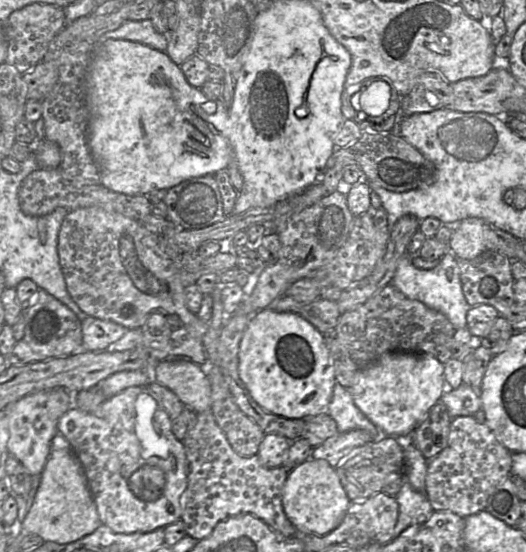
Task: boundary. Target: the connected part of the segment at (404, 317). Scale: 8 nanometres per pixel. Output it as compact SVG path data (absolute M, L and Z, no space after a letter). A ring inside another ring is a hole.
M392 284L353 310L342 313L335 326L336 336L328 346L337 383L348 389L356 373L387 351L428 353L441 363L451 358L455 328L448 318L422 302L407 298Z

